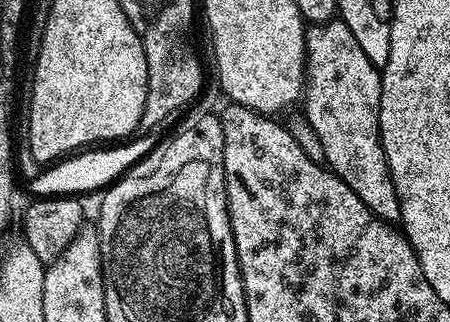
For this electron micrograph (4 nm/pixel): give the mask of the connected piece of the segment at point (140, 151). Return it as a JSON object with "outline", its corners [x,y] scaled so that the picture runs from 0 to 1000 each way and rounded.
{"outline":[[[387,335],[371,348],[367,366],[349,391],[336,394],[327,410],[278,444],[193,460],[102,519],[89,543],[64,565],[64,584],[73,596],[69,602],[87,615],[109,615],[118,606],[182,609],[180,602],[189,596],[207,596],[216,587],[222,593],[227,584],[240,581],[284,522],[344,463],[360,435],[362,416],[382,407],[387,391],[404,376],[409,354],[409,339]]]}

